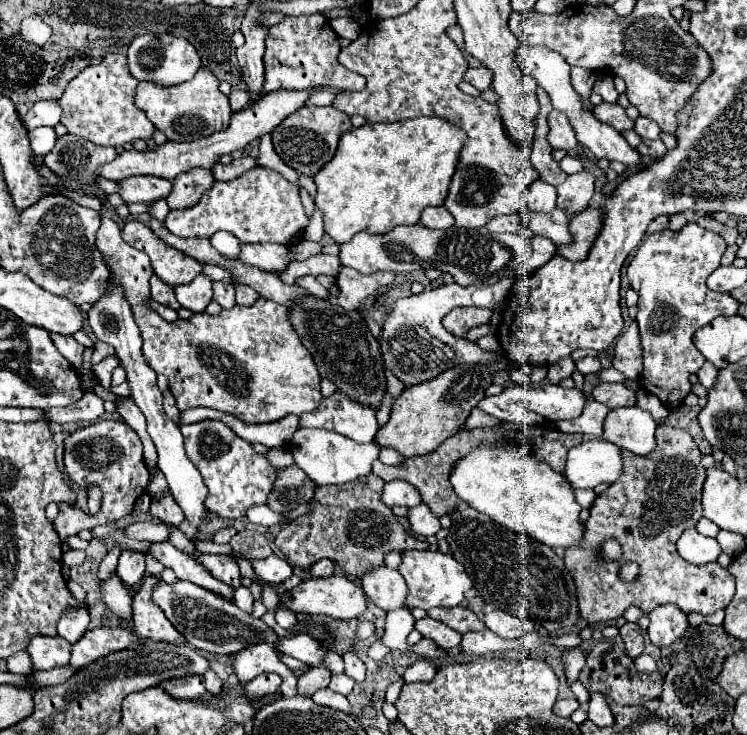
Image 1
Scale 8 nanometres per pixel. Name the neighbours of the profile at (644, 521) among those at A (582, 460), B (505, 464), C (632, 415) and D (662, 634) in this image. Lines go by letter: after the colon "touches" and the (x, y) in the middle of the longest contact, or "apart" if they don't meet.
A: touches (621, 468)
B: touches (579, 541)
C: touches (647, 453)
D: touches (667, 603)

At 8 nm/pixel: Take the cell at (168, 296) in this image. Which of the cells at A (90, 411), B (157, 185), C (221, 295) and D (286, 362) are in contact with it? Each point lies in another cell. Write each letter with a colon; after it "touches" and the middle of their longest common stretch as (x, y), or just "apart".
A: apart
B: apart
C: apart
D: touches (149, 284)

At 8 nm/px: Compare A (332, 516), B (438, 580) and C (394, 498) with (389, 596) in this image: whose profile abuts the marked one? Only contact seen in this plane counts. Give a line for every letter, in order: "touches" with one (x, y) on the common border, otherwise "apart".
A: touches (371, 569)
B: touches (406, 585)
C: apart

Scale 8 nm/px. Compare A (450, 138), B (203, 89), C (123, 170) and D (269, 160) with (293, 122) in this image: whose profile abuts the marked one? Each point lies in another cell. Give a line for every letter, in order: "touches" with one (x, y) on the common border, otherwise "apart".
A: touches (334, 152)
B: apart
C: touches (286, 117)
D: touches (280, 157)

